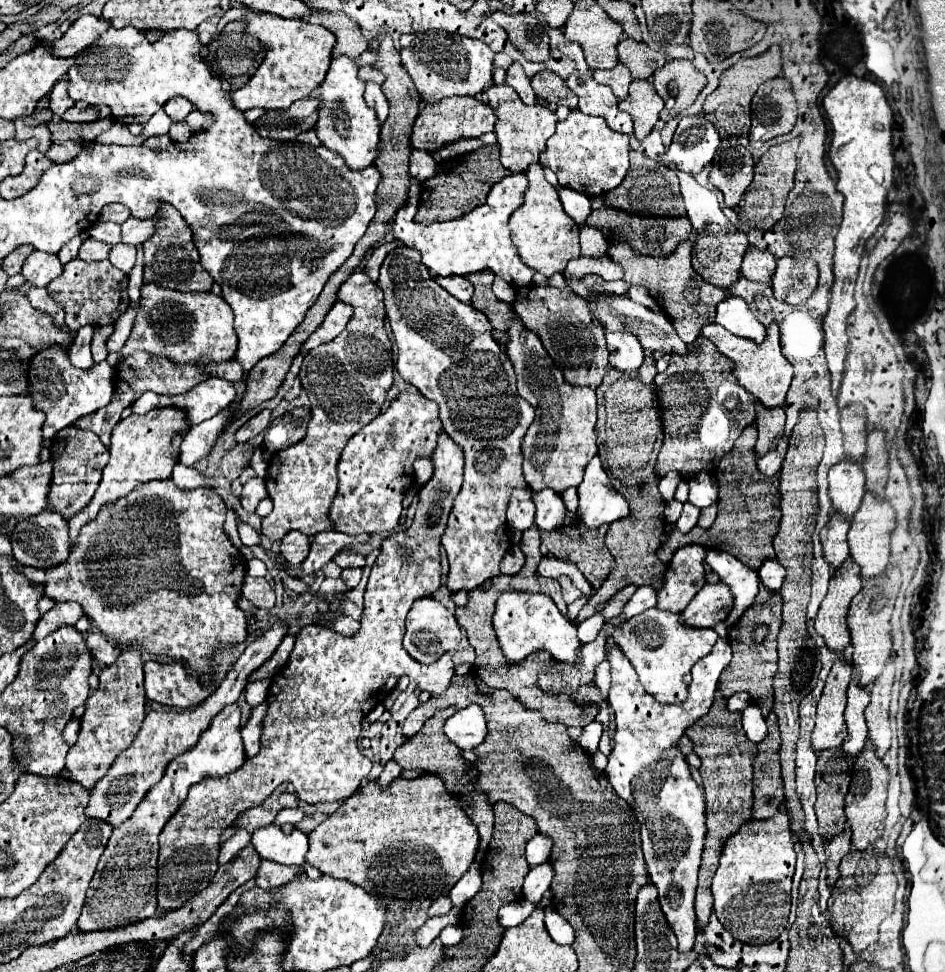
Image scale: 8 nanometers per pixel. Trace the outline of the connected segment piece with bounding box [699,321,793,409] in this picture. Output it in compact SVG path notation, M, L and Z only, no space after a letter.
M775 321L767 327L767 335L765 335L763 343L755 343L745 337L737 337L737 335L729 333L727 329L723 329L719 323L707 323L705 327L701 327L699 335L713 341L717 345L717 349L735 363L733 375L735 375L737 383L741 387L745 387L753 397L757 397L767 409L785 405L785 393L787 393L791 377L793 377L793 367L781 353L779 327Z

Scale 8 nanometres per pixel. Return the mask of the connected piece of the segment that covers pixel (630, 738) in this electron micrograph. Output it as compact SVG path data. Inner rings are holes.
M719 637L713 651L693 665L689 697L679 705L663 705L649 697L649 693L639 685L633 665L611 639L609 645L611 689L607 701L615 711L617 731L605 775L615 793L629 803L641 823L641 841L649 879L659 891L661 909L677 935L679 949L691 951L697 935L693 899L705 839L705 797L689 773L685 755L677 749L677 739L709 711L719 675L731 661L731 647L727 639Z

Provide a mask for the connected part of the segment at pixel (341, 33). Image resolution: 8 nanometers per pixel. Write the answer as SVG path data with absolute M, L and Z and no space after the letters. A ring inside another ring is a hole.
M319 11L315 13L315 17L309 17L309 23L319 23L337 37L333 57L349 57L355 61L369 47L369 41L363 37L359 25L355 25L355 21L351 21L343 13Z

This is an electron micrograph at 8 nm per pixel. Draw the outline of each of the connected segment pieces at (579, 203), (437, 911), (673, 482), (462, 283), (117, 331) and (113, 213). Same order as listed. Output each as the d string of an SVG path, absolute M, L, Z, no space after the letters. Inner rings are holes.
M544 167L544 173L547 181L557 190L560 201L563 203L563 209L577 221L577 225L583 225L587 221L587 217L591 215L591 201L589 201L589 197L585 193L579 193L579 191L561 187L554 180L555 173L548 167Z
M443 895L441 899L433 901L433 905L429 907L427 915L429 915L429 917L435 917L435 915L445 915L445 913L447 913L451 907L453 907L453 905L451 905L451 899L449 899L447 895Z
M671 471L671 473L667 473L667 475L661 479L661 483L659 483L659 491L661 491L661 495L663 495L665 501L671 501L671 499L673 499L679 481L681 481L681 477L679 477L677 471Z
M451 275L451 277L433 277L447 293L451 293L455 299L463 301L463 303L469 303L471 295L473 295L473 289L471 289L471 283L465 281L463 277L459 275Z
M129 303L129 307L111 323L113 325L113 333L107 339L107 349L109 351L115 351L115 349L121 349L123 347L123 343L127 341L127 337L131 333L133 319L135 319L137 311L139 311L139 307L135 307L135 305Z
M111 203L105 205L100 214L99 221L112 221L118 224L125 222L131 216L129 209L125 205L119 203Z

